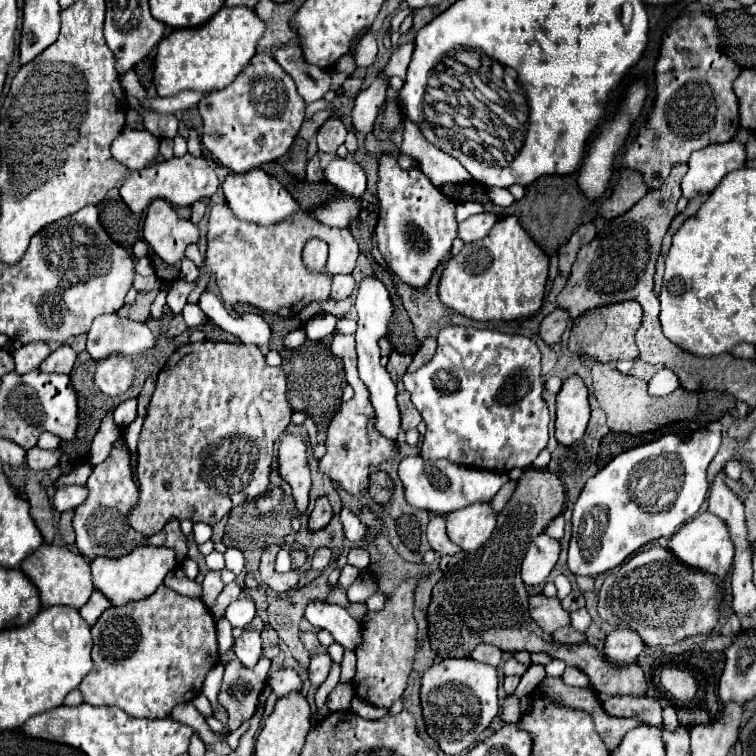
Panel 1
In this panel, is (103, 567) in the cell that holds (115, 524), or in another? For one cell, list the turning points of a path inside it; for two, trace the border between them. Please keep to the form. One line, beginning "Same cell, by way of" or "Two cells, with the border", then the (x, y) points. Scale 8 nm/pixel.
Two cells, with the border (90, 561), (98, 556), (120, 558), (120, 556), (128, 555), (138, 546), (150, 545), (172, 547), (176, 551), (177, 563), (179, 564)

